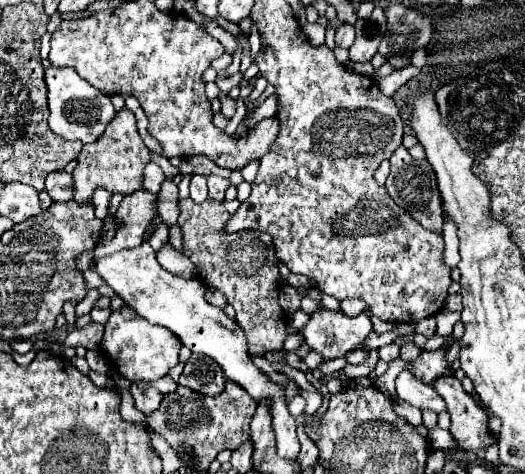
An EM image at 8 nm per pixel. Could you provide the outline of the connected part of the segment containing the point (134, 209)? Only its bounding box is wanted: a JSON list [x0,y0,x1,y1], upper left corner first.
[93,190,157,258]

